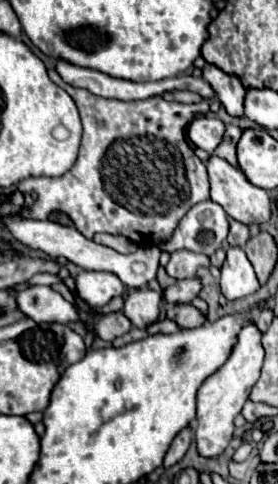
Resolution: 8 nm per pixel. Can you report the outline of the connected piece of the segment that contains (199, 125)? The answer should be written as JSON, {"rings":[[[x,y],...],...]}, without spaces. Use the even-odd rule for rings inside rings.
{"rings":[[[197,115],[187,127],[187,137],[191,139],[191,143],[197,145],[199,149],[205,149],[207,153],[215,151],[223,133],[225,125],[211,115],[201,115],[201,117]]]}

